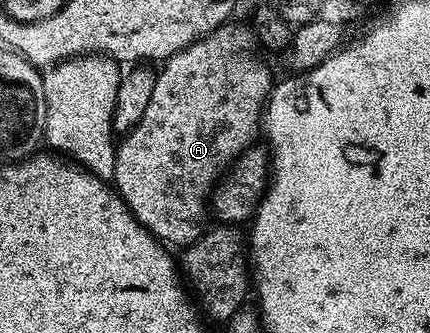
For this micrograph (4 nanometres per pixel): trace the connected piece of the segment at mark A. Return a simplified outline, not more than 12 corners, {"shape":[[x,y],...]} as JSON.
{"shape":[[224,23],[162,62],[114,188],[168,246],[205,232],[273,76]]}

